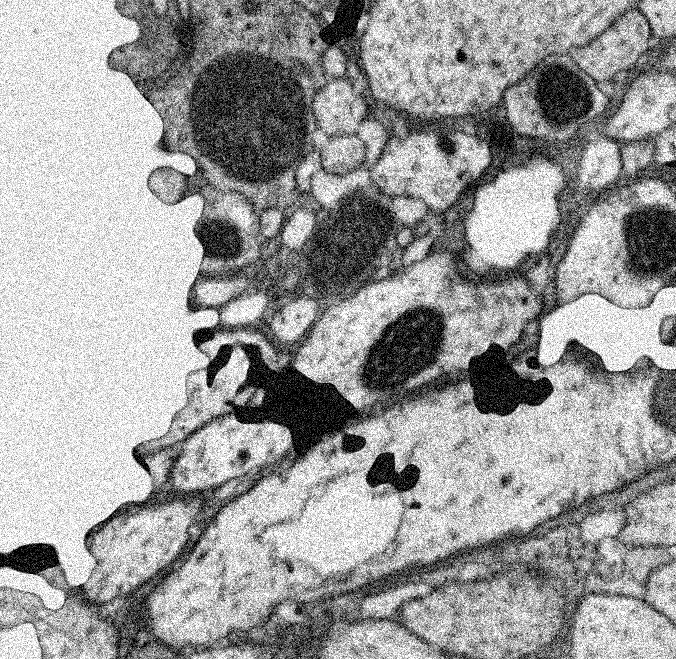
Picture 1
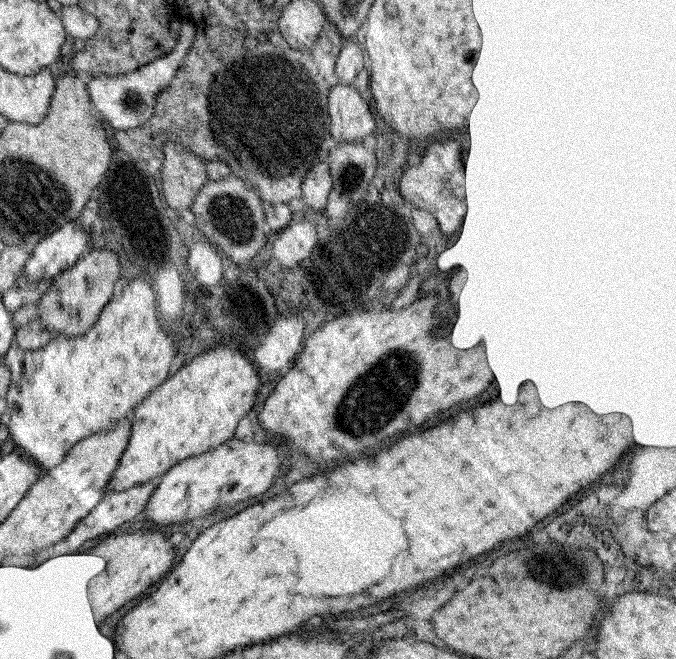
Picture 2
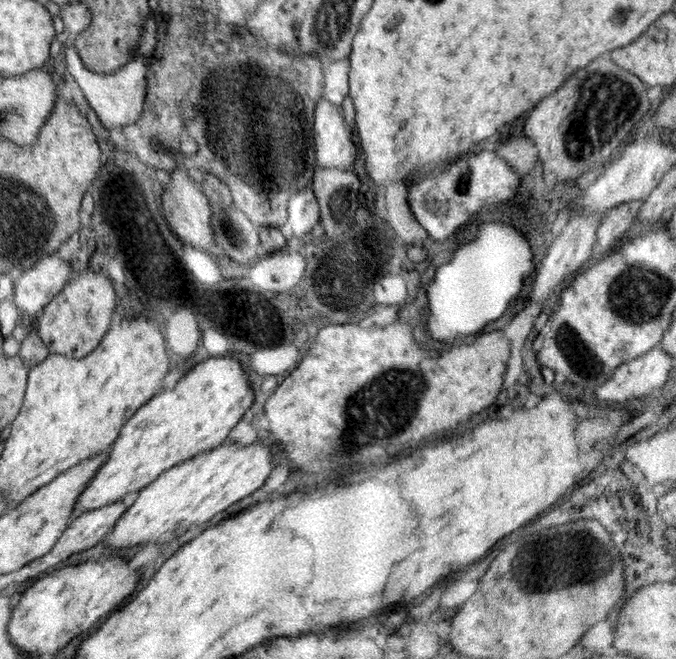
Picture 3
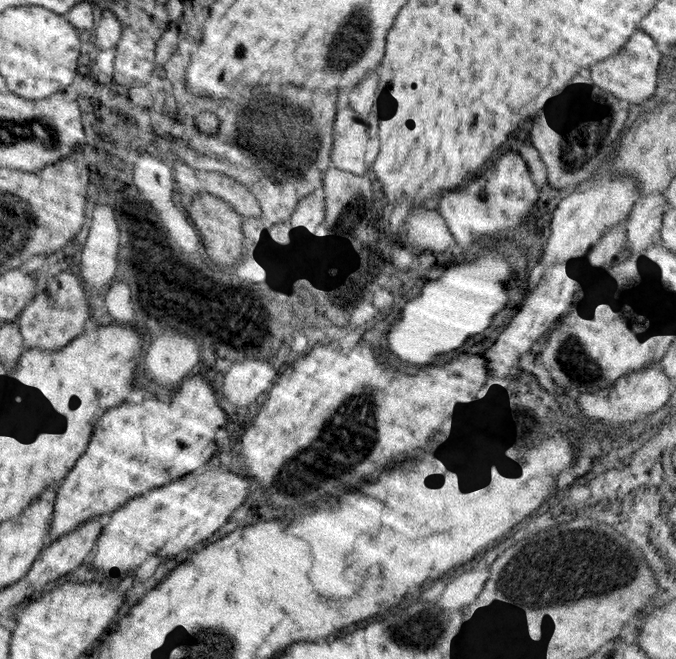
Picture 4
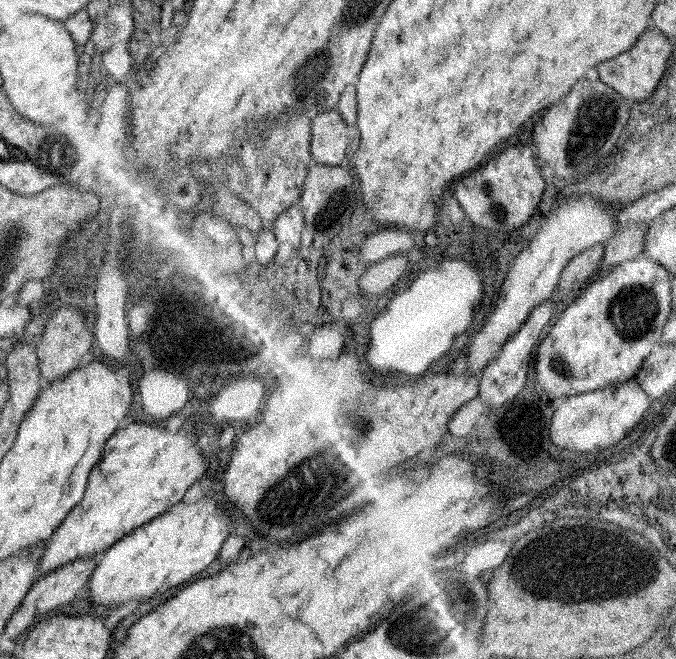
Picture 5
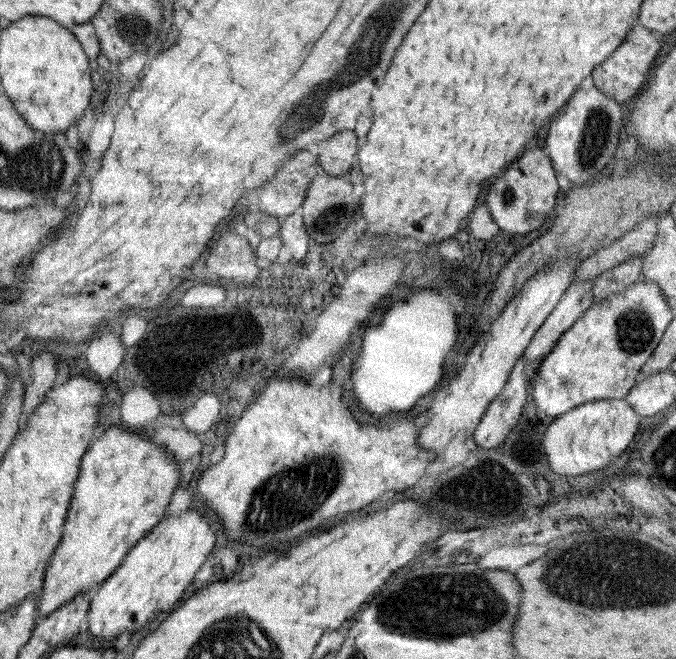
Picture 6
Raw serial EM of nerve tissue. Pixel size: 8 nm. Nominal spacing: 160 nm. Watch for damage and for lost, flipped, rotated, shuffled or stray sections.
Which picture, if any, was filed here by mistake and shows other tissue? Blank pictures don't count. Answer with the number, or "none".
none

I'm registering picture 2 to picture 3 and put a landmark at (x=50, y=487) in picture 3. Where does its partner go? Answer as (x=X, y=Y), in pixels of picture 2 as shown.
(x=56, y=488)

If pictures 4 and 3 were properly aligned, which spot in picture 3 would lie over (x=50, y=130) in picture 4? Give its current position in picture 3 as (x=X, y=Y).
(x=37, y=123)

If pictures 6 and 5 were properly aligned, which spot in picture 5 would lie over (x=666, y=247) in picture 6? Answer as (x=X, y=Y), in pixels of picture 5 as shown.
(x=659, y=241)

